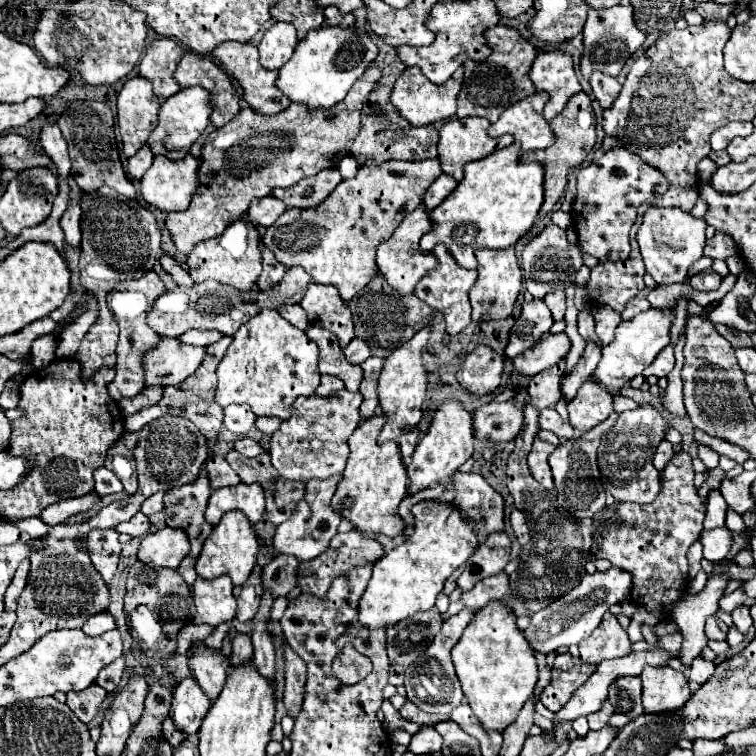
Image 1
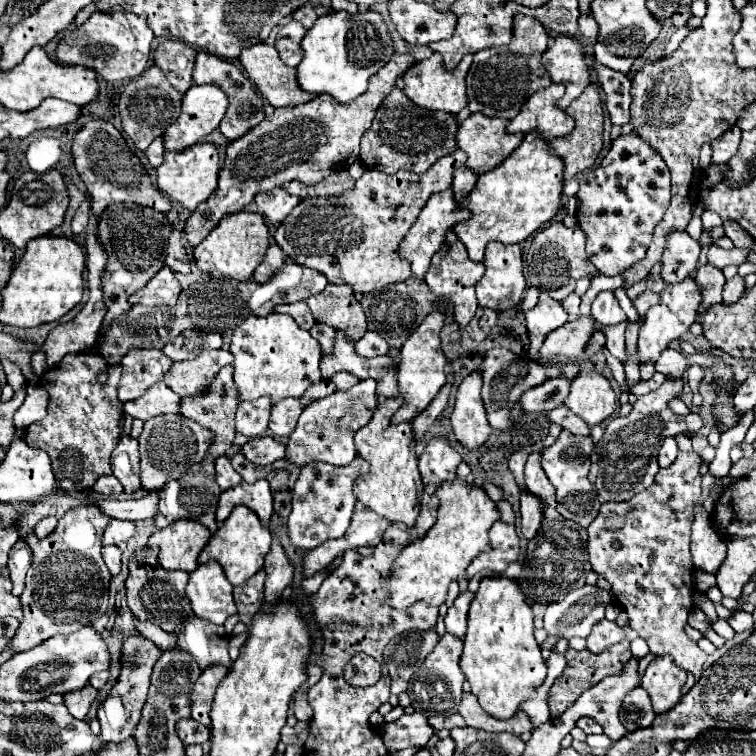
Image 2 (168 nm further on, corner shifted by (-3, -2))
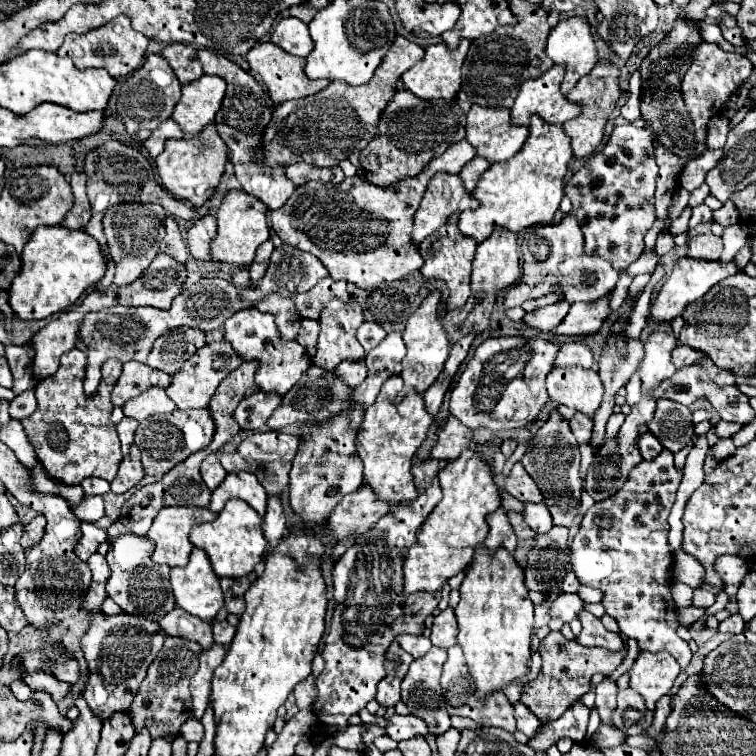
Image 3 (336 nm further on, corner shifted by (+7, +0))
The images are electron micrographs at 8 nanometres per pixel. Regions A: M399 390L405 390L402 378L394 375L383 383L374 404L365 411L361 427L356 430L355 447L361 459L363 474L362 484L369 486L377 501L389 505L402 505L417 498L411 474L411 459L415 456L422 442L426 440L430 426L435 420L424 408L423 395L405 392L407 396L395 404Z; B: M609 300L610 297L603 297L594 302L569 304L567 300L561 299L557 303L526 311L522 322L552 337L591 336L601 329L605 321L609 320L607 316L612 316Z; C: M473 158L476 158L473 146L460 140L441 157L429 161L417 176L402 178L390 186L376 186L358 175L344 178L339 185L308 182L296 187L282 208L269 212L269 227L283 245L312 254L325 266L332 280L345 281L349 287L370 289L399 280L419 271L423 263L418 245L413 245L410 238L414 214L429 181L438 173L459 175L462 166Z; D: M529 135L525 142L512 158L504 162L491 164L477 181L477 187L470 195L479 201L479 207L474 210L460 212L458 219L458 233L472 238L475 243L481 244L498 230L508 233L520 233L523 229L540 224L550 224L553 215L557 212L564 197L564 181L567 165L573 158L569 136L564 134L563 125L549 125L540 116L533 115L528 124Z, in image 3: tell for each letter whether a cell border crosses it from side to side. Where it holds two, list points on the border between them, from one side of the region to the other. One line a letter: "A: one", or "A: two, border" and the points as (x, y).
A: one
B: two, border (571, 304), (563, 319), (547, 332)
C: one
D: one

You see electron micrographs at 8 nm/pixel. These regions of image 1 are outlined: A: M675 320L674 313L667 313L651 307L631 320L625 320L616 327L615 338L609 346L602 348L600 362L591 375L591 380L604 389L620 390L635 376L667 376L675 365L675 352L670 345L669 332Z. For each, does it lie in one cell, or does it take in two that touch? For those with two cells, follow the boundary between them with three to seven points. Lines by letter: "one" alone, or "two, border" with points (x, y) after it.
A: two, border (669, 345), (666, 345), (641, 373)

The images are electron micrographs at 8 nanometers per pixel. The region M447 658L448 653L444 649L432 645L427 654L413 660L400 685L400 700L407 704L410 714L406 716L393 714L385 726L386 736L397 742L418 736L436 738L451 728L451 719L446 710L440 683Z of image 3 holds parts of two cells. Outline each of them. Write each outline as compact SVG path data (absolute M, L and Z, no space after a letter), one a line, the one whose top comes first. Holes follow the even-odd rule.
M432 645L427 654L413 660L400 685L400 700L407 704L410 714L422 718L428 724L428 732L433 738L444 734L451 728L451 719L446 710L445 697L440 683L443 665L447 658L448 653L444 649Z
M393 714L388 720L389 722L385 726L386 736L394 741L401 742L401 740L413 737L429 738L430 736L428 724L422 718L413 716L413 714L407 714L406 716Z

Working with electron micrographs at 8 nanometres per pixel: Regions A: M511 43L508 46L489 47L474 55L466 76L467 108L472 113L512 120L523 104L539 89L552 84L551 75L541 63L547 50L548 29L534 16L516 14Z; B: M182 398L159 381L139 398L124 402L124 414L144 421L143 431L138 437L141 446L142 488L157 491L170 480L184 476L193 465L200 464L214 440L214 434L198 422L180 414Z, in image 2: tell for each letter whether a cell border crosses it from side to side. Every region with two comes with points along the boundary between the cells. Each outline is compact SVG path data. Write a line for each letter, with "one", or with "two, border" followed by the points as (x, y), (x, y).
A: one
B: two, border (179, 413), (160, 413), (144, 421)

